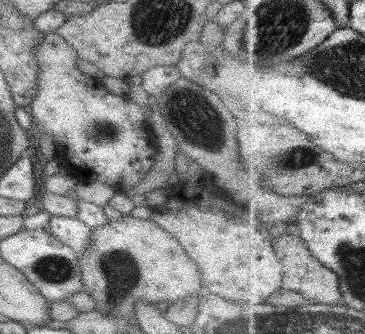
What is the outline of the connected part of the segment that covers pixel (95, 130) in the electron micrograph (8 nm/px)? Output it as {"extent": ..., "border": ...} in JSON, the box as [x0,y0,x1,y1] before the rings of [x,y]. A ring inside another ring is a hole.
{"extent":[26,32,158,192],"border":[[[56,32],[44,34],[40,43],[32,49],[38,62],[37,93],[26,107],[32,116],[32,128],[28,133],[40,137],[40,133],[50,135],[54,149],[58,155],[54,160],[61,169],[72,173],[79,180],[86,182],[102,182],[112,186],[116,192],[138,190],[138,183],[144,174],[157,165],[158,146],[156,136],[147,125],[142,107],[132,102],[130,95],[110,95],[99,81],[99,75],[88,77],[83,74],[76,62],[77,53]]]}

